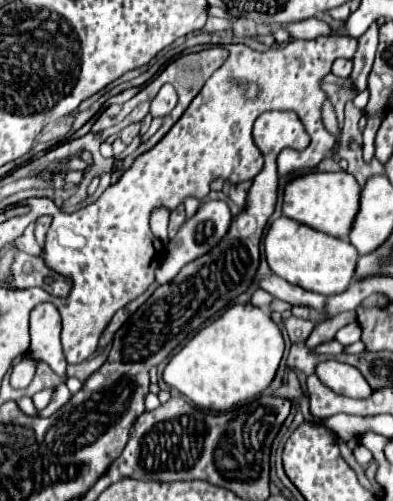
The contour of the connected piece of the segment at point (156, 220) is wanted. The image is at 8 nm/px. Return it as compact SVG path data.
M157 207L153 209L151 213L151 219L149 219L149 225L151 225L151 231L157 239L161 239L163 243L169 241L167 237L167 221L169 221L169 211L165 207Z

